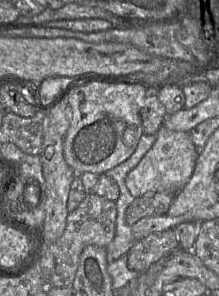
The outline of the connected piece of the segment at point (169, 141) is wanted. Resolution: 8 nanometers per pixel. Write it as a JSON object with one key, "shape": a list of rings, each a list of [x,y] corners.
{"shape":[[[162,125],[153,146],[138,165],[131,170],[125,180],[130,193],[141,197],[147,193],[179,192],[190,180],[200,151],[194,145],[190,133],[174,131]]]}

